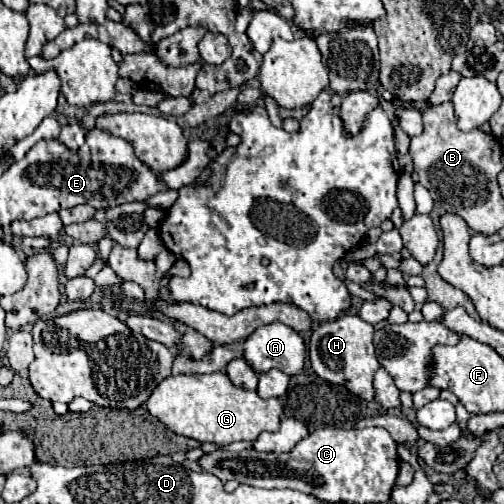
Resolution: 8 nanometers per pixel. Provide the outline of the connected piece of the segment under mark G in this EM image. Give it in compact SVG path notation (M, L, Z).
M223 372L169 376L153 390L145 406L165 426L173 428L173 432L219 446L227 446L237 440L253 442L265 430L277 432L283 414L283 406L277 398L263 400L257 396L257 392L237 388Z

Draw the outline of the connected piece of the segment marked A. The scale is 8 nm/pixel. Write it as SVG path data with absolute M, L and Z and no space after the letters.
M267 324L265 328L257 328L257 332L253 332L243 342L243 358L255 372L267 372L271 368L277 368L287 376L293 376L303 370L305 344L303 344L303 338L293 328L285 324Z

